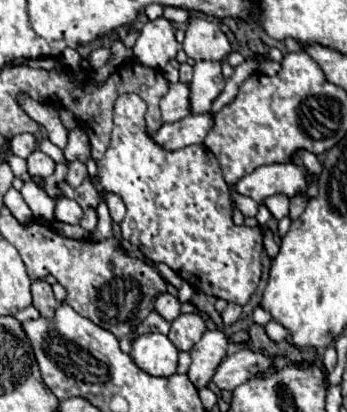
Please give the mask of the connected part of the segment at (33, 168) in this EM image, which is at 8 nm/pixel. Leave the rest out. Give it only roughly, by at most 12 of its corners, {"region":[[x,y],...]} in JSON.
{"region":[[42,151],[28,157],[28,173],[48,177],[56,163]]}

